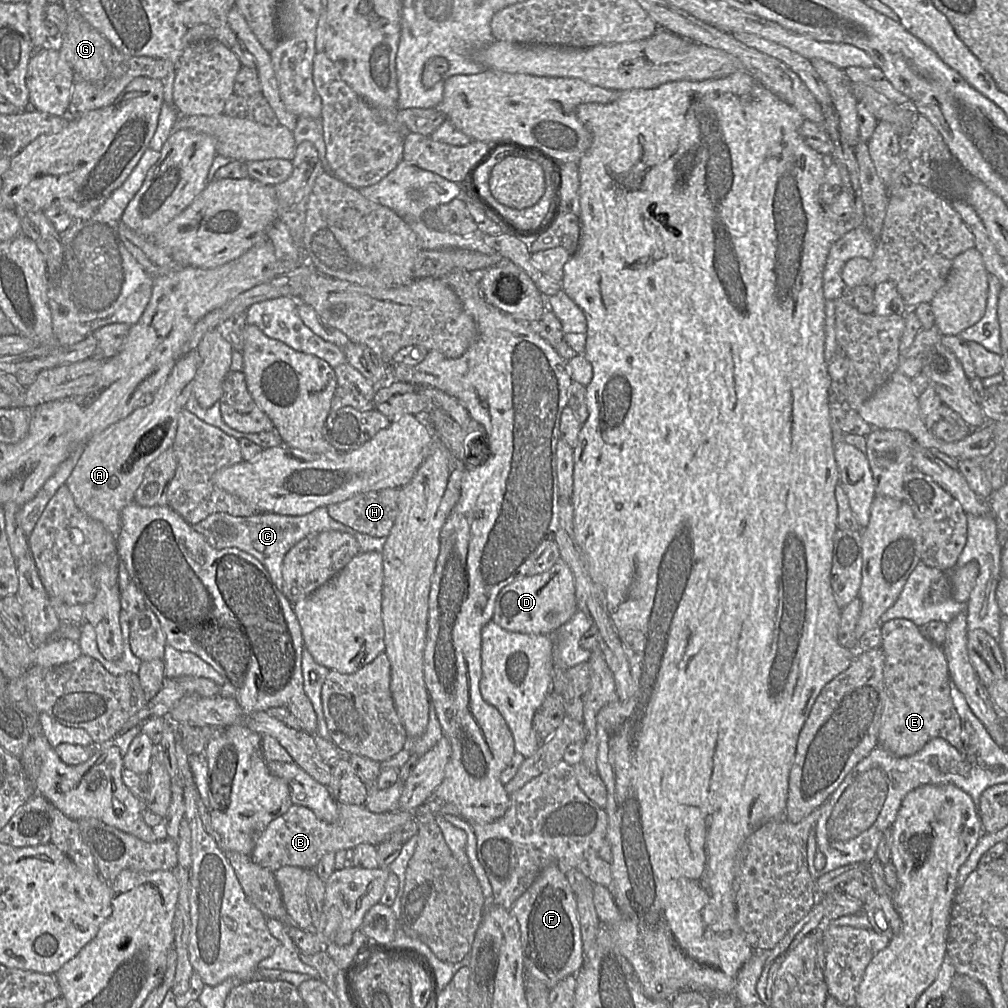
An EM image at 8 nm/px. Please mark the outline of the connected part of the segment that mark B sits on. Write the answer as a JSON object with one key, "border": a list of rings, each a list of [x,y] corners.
{"border":[[[338,803],[336,822],[327,823],[317,818],[309,808],[293,804],[286,813],[271,821],[258,836],[250,858],[272,872],[286,866],[315,869],[327,853],[353,849],[362,843],[377,846],[411,819],[411,812],[397,810],[375,814],[364,805]]]}

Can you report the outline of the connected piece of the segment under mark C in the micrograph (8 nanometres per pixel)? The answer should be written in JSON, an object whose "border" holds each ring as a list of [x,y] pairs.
{"border":[[[319,507],[300,516],[280,515],[274,513],[256,513],[251,516],[233,516],[225,512],[215,512],[191,525],[202,534],[207,542],[216,549],[238,548],[256,558],[268,571],[271,579],[281,591],[283,587],[282,563],[285,554],[300,540],[324,531],[339,531],[352,535],[358,542],[360,553],[382,551],[387,537],[374,537],[359,532],[337,522],[328,514],[327,507]]]}

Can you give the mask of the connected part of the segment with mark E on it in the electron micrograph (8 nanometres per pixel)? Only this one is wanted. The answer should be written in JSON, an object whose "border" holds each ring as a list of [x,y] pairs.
{"border":[[[896,618],[893,620],[888,620],[884,623],[880,623],[881,635],[882,635],[882,645],[881,649],[884,653],[884,670],[883,670],[883,707],[881,719],[879,722],[878,730],[878,744],[883,747],[885,750],[890,752],[896,757],[907,757],[912,756],[918,751],[920,751],[925,744],[933,738],[943,738],[947,742],[951,743],[954,747],[963,752],[966,757],[966,749],[961,747],[960,742],[960,733],[961,733],[961,719],[955,708],[953,698],[951,695],[951,681],[948,671],[948,663],[946,656],[940,645],[936,645],[929,639],[926,639],[919,629],[919,627],[914,624],[912,621],[905,618]]]}

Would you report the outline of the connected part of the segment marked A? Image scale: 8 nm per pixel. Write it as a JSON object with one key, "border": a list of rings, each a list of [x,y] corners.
{"border":[[[196,350],[183,354],[175,363],[164,383],[153,393],[153,401],[146,407],[136,408],[126,418],[115,422],[100,433],[94,435],[80,448],[76,464],[65,482],[77,507],[89,517],[100,521],[107,530],[116,536],[120,529],[122,510],[134,501],[135,492],[140,486],[148,465],[162,452],[172,448],[178,416],[192,395],[193,383],[200,357]]]}

